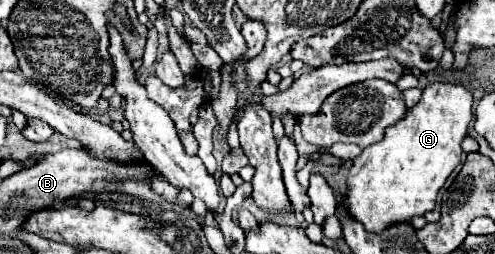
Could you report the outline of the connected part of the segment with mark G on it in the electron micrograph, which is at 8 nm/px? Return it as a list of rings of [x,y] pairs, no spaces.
[[[433,82],[423,90],[421,102],[409,110],[407,118],[395,126],[385,130],[383,142],[375,142],[367,146],[361,156],[353,160],[353,166],[347,174],[347,192],[345,192],[345,206],[353,220],[361,222],[367,232],[381,234],[389,226],[399,222],[411,222],[415,216],[423,216],[435,210],[437,194],[443,188],[447,176],[457,168],[461,162],[461,140],[467,134],[467,126],[473,118],[473,96],[459,84],[447,82]]]

